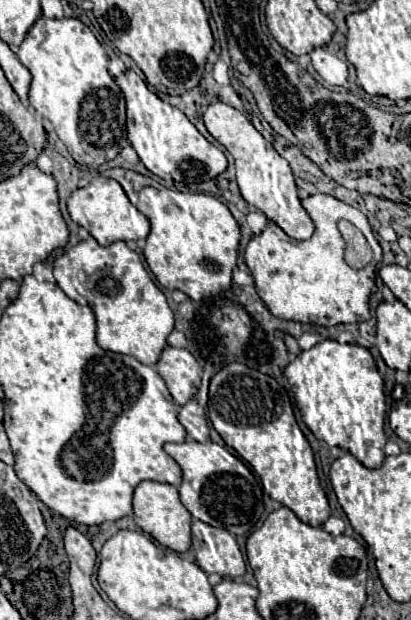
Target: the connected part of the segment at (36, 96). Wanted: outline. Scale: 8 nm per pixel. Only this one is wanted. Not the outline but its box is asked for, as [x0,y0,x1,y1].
[18,17,128,167]

